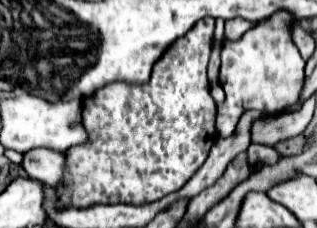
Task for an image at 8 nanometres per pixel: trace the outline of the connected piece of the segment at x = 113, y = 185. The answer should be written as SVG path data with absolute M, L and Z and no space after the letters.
M204 18L186 36L178 38L178 42L174 42L166 54L162 54L162 58L154 64L148 82L112 82L82 100L82 118L90 142L74 146L64 154L66 186L56 190L62 204L70 202L82 208L94 204L152 204L162 200L166 194L178 192L190 180L190 176L208 158L212 144L218 140L216 102L210 96L206 76L212 38L214 18Z

